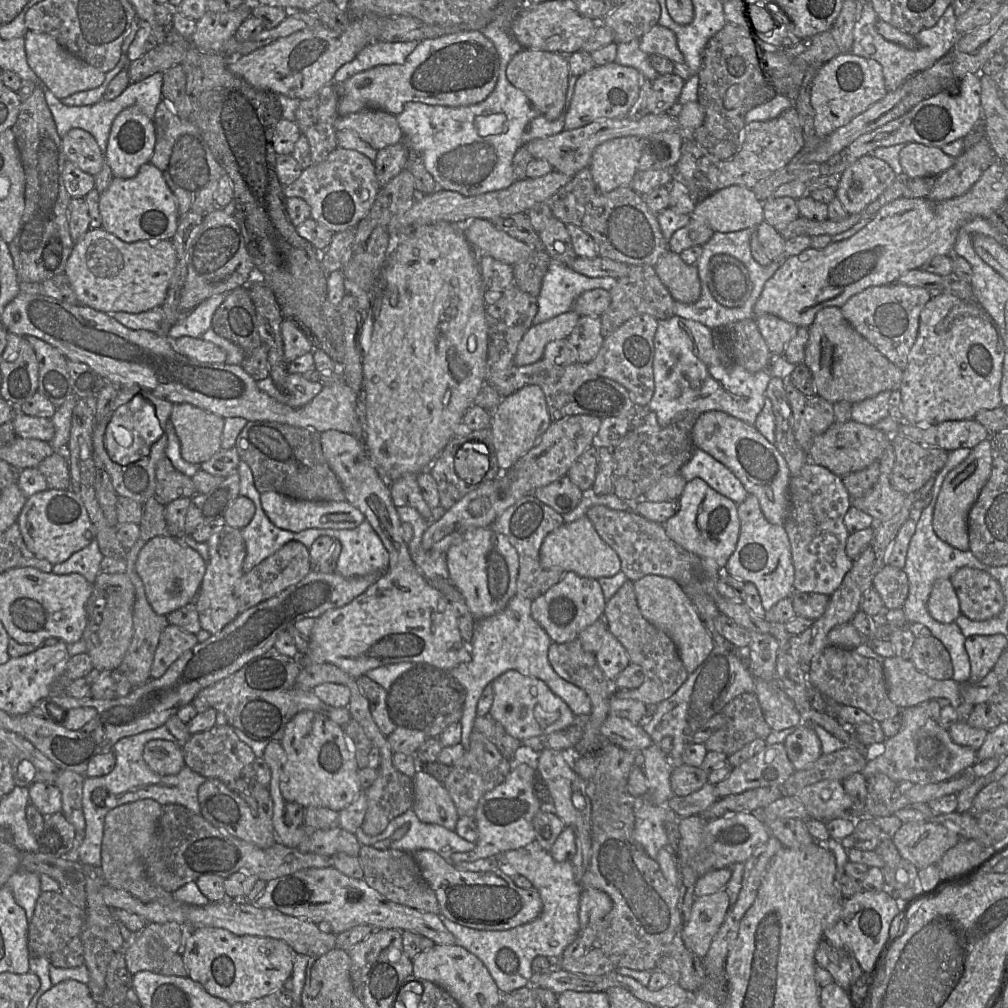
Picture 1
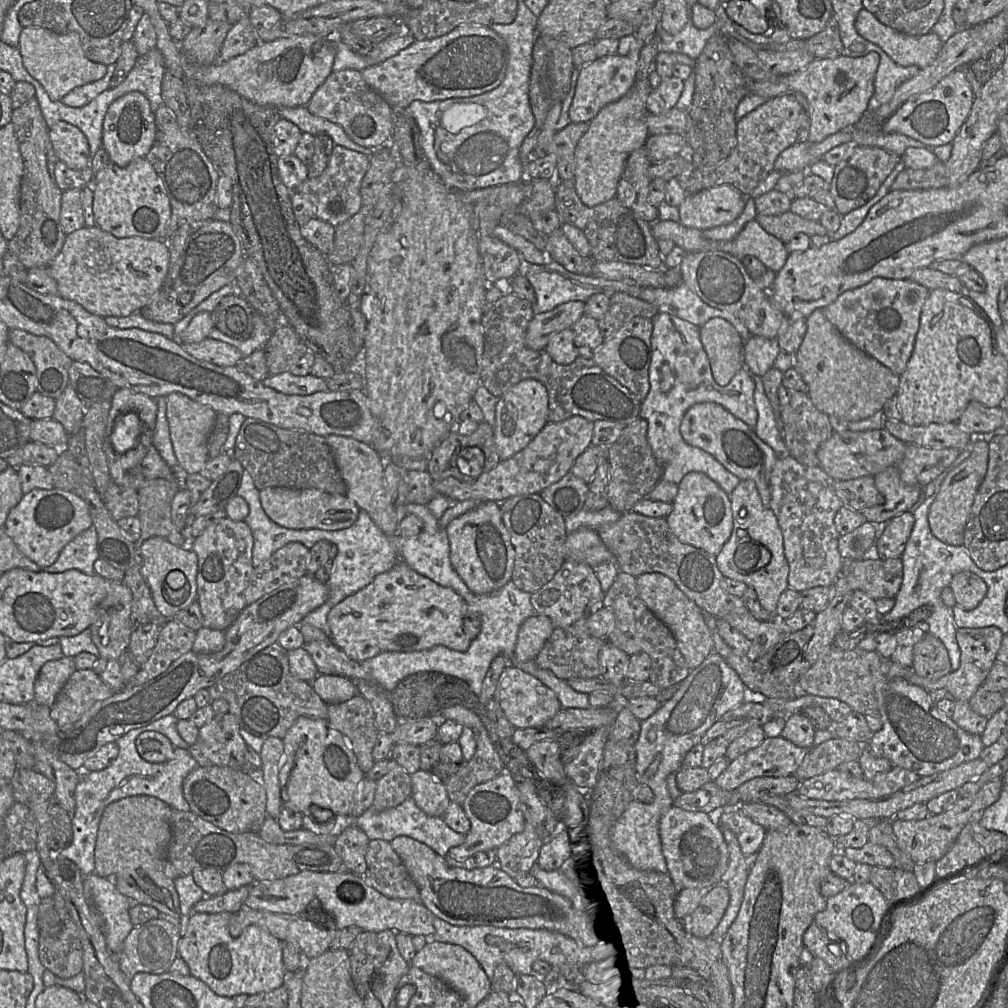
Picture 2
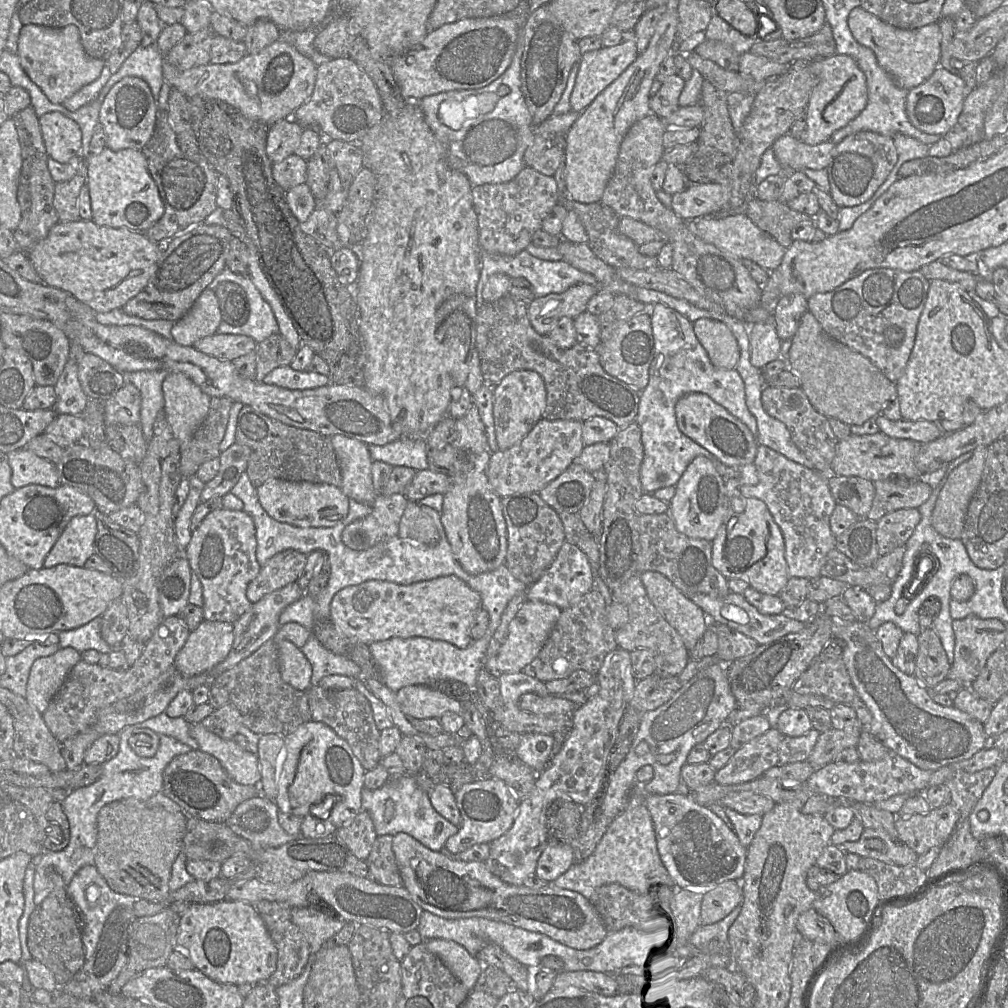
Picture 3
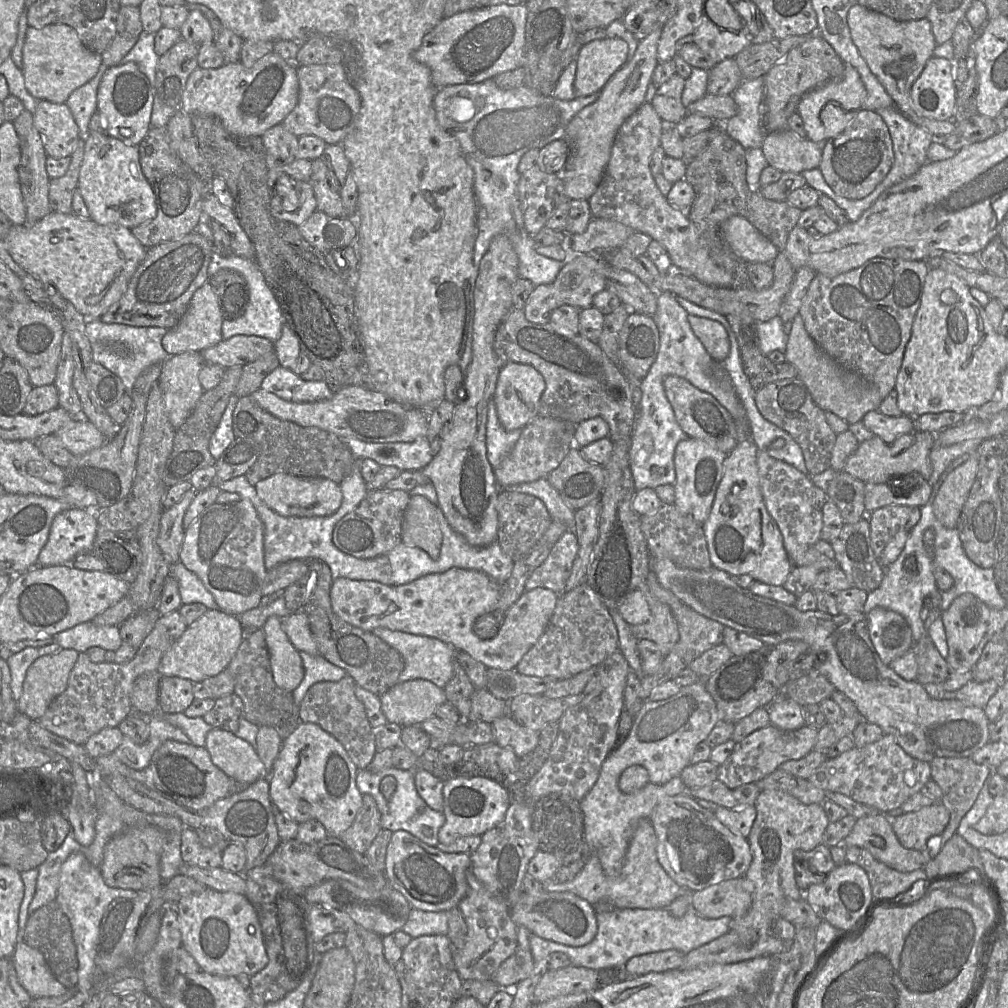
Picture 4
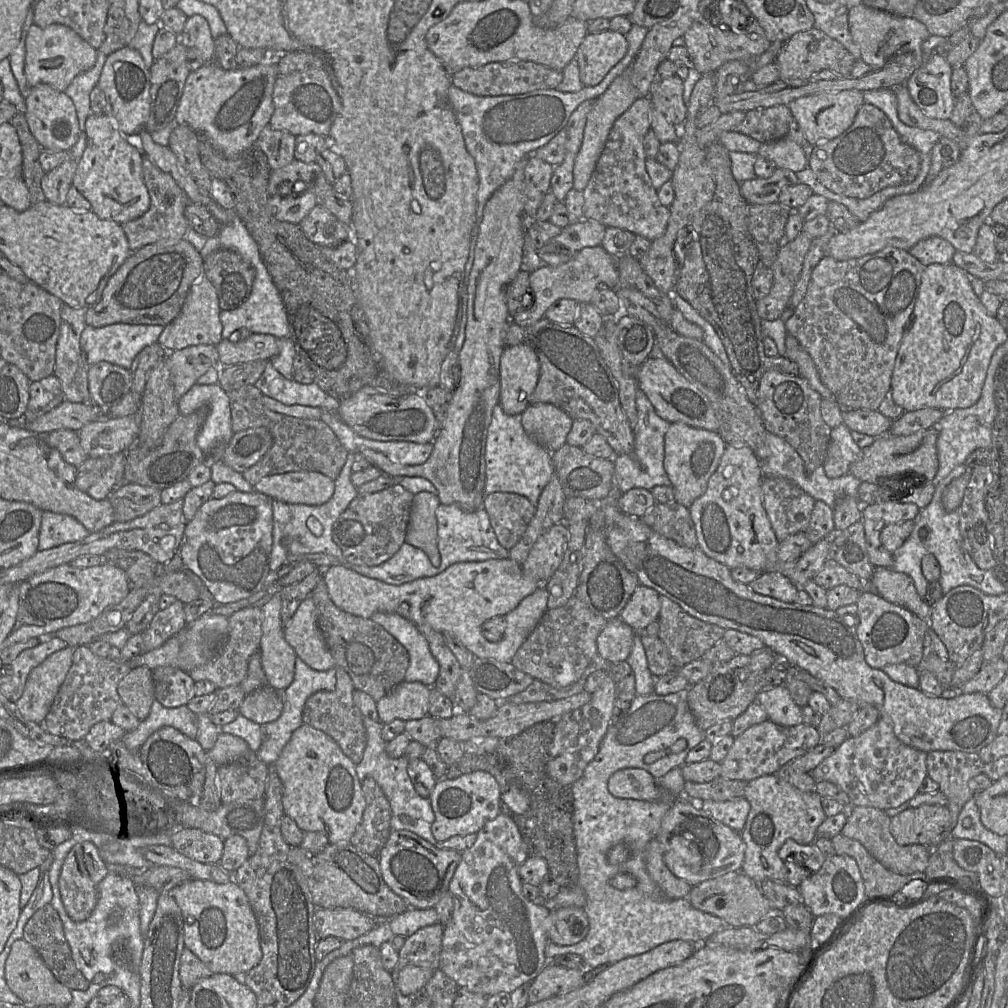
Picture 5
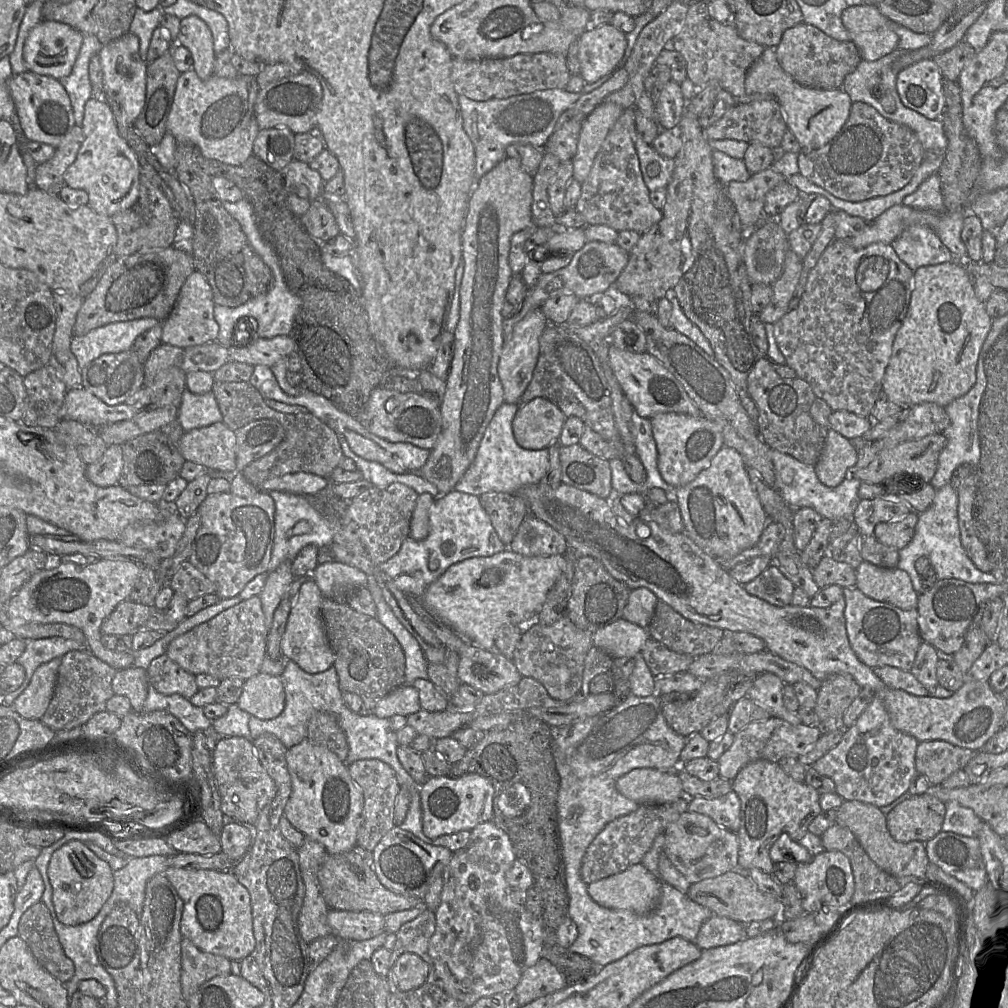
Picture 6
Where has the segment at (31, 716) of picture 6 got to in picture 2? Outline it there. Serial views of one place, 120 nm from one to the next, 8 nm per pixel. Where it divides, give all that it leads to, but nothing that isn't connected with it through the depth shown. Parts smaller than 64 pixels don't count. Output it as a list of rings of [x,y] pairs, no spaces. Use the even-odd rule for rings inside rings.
[[[64,656],[46,662],[35,680],[34,701],[52,707],[58,694],[75,671],[74,657]]]

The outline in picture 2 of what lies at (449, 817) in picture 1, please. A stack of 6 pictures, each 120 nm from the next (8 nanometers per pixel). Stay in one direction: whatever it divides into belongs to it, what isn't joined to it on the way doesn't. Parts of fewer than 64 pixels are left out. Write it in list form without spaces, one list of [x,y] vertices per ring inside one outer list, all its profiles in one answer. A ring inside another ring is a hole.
[[[419,769],[411,774],[412,798],[427,815],[442,817],[451,802],[445,785],[430,771]]]

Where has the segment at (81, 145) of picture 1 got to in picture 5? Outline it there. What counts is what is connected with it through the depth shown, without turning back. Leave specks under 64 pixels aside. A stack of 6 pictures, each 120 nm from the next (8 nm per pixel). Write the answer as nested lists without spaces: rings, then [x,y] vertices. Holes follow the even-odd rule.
[[[39,83],[30,87],[25,100],[25,116],[29,128],[42,148],[68,151],[75,145],[81,132],[75,105],[65,92],[60,92],[48,84]]]

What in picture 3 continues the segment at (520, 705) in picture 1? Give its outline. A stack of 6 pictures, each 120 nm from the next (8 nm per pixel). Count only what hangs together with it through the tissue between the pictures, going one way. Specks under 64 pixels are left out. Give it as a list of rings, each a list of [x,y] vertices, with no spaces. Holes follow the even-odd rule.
[[[523,672],[499,674],[498,681],[503,705],[507,708],[516,708],[519,698],[525,693],[542,697],[550,694],[544,682]]]

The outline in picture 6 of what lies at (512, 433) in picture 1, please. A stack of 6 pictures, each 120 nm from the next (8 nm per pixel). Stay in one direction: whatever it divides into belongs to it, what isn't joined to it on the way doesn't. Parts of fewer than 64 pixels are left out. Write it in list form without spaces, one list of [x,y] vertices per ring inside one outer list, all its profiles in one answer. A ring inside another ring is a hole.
[[[541,308],[534,309],[515,325],[510,339],[504,342],[498,363],[498,376],[502,384],[505,403],[519,404],[522,394],[532,379],[539,355],[539,338],[548,324],[550,323]]]

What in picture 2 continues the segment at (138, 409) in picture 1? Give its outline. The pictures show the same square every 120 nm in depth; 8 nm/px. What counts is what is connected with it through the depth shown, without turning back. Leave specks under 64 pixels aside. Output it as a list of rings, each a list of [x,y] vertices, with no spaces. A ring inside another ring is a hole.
[[[135,412],[121,414],[114,423],[111,445],[117,453],[126,453],[138,445],[143,431],[143,422]]]

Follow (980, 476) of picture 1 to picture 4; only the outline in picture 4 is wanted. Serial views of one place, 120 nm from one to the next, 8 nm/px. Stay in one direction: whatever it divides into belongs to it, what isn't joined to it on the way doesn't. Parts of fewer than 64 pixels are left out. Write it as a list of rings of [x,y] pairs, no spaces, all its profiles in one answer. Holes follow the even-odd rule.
[[[970,453],[970,457],[962,465],[956,468],[951,472],[946,480],[941,485],[933,504],[933,512],[936,519],[946,528],[953,529],[957,528],[957,524],[961,515],[961,511],[966,502],[968,494],[971,490],[971,487],[974,483],[978,464],[979,464],[979,455],[978,453]]]

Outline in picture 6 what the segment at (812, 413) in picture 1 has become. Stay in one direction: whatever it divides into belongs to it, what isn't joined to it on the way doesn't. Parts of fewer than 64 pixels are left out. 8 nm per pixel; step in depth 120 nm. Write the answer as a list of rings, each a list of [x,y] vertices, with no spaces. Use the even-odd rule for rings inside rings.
[[[767,358],[759,359],[747,378],[748,393],[758,408],[757,430],[762,440],[774,450],[788,454],[806,465],[815,465],[825,445],[828,428],[818,425],[810,414],[811,406],[816,398],[811,386],[805,380],[782,378],[772,368]]]

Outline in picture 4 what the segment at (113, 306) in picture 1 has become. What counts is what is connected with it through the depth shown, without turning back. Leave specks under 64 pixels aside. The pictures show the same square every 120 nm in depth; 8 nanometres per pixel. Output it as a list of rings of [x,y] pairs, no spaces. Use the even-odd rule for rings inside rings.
[[[53,210],[43,219],[34,224],[12,225],[8,234],[3,238],[3,241],[12,258],[26,272],[35,275],[46,284],[53,285],[58,290],[58,292],[68,301],[70,301],[77,311],[79,311],[84,317],[98,319],[100,319],[100,317],[125,293],[129,280],[145,258],[147,252],[147,248],[145,248],[132,234],[131,229],[117,224],[101,225],[93,221],[91,218],[80,218],[74,213],[64,214]]]

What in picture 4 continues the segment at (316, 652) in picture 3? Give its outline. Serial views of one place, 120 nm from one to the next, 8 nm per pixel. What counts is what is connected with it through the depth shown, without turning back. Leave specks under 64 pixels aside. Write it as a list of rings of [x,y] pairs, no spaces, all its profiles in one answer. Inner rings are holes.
[[[299,651],[301,657],[304,677],[299,686],[292,691],[294,704],[300,707],[309,688],[322,681],[337,682],[347,673],[344,669],[330,663],[321,655],[311,655],[304,651]]]

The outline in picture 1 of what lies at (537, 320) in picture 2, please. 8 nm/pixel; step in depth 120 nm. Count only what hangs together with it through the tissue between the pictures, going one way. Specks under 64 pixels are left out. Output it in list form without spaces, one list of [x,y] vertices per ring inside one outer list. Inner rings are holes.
[[[569,310],[543,323],[532,325],[518,345],[514,364],[521,367],[542,359],[545,346],[551,341],[566,339],[579,317],[574,310]]]

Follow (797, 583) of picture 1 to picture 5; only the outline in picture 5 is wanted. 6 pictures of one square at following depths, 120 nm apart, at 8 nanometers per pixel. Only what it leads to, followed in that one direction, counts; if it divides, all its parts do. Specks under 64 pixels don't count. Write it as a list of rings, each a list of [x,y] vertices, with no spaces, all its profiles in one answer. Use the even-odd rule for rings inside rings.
[[[764,477],[762,480],[762,502],[776,538],[782,542],[790,535],[806,530],[816,500],[790,480]]]

